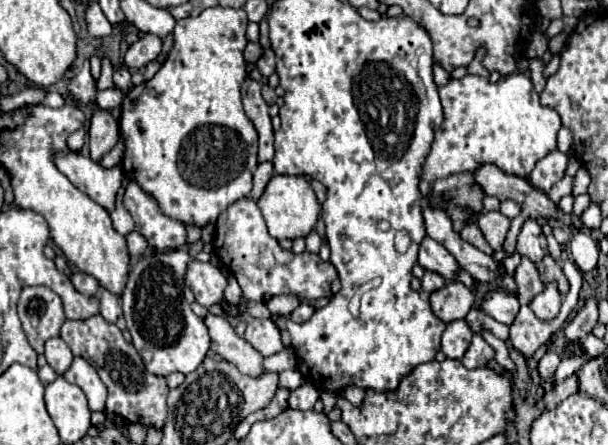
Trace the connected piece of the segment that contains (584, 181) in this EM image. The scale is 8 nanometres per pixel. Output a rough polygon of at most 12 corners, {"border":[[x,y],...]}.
{"border":[[579,168],[573,182],[573,198],[587,192],[589,172]]}

